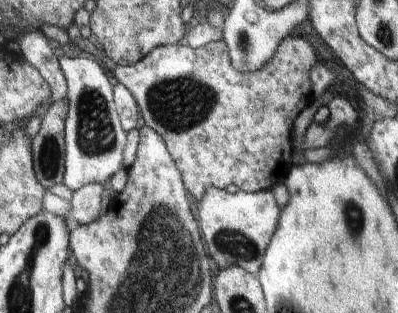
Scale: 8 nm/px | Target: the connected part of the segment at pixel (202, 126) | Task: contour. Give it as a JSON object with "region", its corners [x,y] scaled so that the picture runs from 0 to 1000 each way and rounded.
{"region":[[[726,115],[726,121],[716,121],[716,128],[701,141],[701,153],[696,153],[696,166],[686,173],[686,185],[681,185],[661,217],[651,217],[646,230],[631,230],[631,236],[595,230],[595,224],[580,211],[570,147],[565,147],[565,134],[555,134],[555,128],[550,128],[550,134],[525,134],[525,141],[515,141],[510,153],[495,153],[495,160],[465,147],[460,134],[435,141],[435,147],[405,147],[405,153],[379,160],[379,173],[369,173],[369,179],[364,179],[359,192],[349,192],[344,204],[329,204],[329,211],[279,211],[279,224],[284,224],[284,243],[294,249],[294,268],[314,275],[314,281],[329,294],[334,319],[344,326],[349,371],[354,371],[354,383],[364,390],[364,403],[379,409],[379,415],[389,415],[389,422],[405,435],[410,460],[420,466],[420,486],[425,486],[430,511],[440,518],[445,543],[455,550],[455,575],[460,575],[460,594],[465,594],[465,607],[475,613],[475,626],[480,626],[485,639],[500,639],[500,633],[510,626],[515,601],[565,607],[565,594],[585,588],[585,594],[601,601],[601,613],[641,620],[641,613],[671,613],[671,607],[691,601],[696,588],[711,588],[711,581],[716,581],[716,556],[721,556],[721,543],[731,537],[731,505],[736,505],[736,466],[731,466],[736,447],[731,447],[726,428],[731,428],[736,383],[746,377],[746,364],[751,364],[761,345],[771,345],[771,339],[781,332],[781,256],[776,256],[776,224],[781,224],[796,198],[802,198],[802,185],[791,179],[791,166],[786,166],[781,141],[771,134],[771,121]]]}

